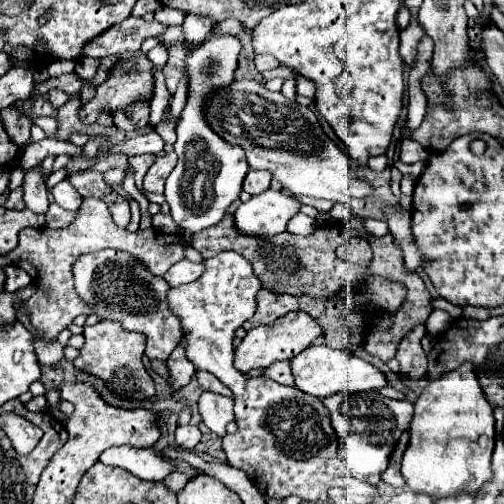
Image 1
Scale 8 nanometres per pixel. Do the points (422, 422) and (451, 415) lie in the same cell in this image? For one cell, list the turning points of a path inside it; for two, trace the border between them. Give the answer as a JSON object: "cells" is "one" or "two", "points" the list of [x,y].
{"cells":"one","points":[[437,423]]}

